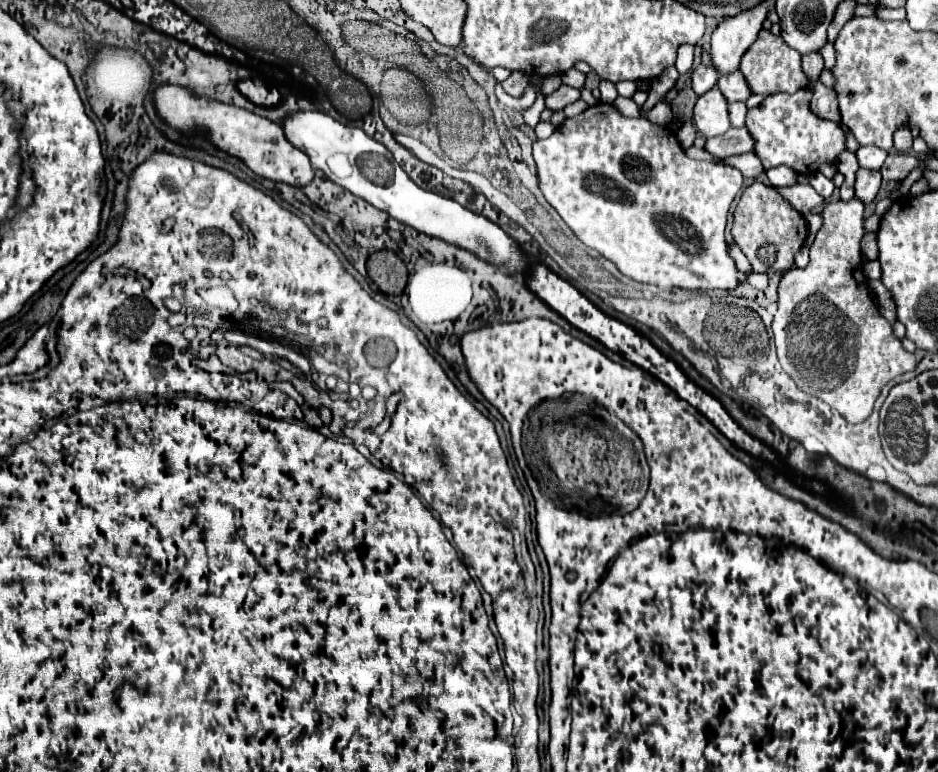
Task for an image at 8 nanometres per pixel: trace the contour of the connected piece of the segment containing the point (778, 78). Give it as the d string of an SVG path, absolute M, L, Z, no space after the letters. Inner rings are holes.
M760 30L758 40L742 56L740 72L748 80L750 90L754 94L762 94L762 96L776 94L776 92L796 92L800 88L808 86L808 78L800 66L800 54L794 48L790 48L788 44L784 44L784 40L780 36L774 36L768 30Z

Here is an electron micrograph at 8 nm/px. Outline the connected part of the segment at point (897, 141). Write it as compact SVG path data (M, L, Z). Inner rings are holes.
M898 128L898 132L894 134L894 148L898 152L908 152L912 148L912 134L908 128Z

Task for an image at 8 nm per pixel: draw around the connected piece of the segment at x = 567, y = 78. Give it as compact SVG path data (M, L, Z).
M570 68L570 70L566 70L566 72L562 74L562 82L580 90L580 88L584 86L584 82L586 82L586 74L584 74L584 72L578 72L578 70L574 70L574 68Z

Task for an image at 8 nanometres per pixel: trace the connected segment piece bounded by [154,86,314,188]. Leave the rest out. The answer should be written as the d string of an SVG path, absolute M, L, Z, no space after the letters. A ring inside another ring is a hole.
M162 86L156 88L154 94L158 114L176 130L192 132L196 126L202 126L208 130L210 140L220 148L226 150L232 156L238 156L246 162L246 166L256 172L262 178L284 182L296 188L304 188L314 180L314 166L310 164L310 158L306 152L298 150L284 134L284 128L268 118L262 118L258 114L252 114L248 110L222 104L216 100L196 98L188 90L180 86Z

